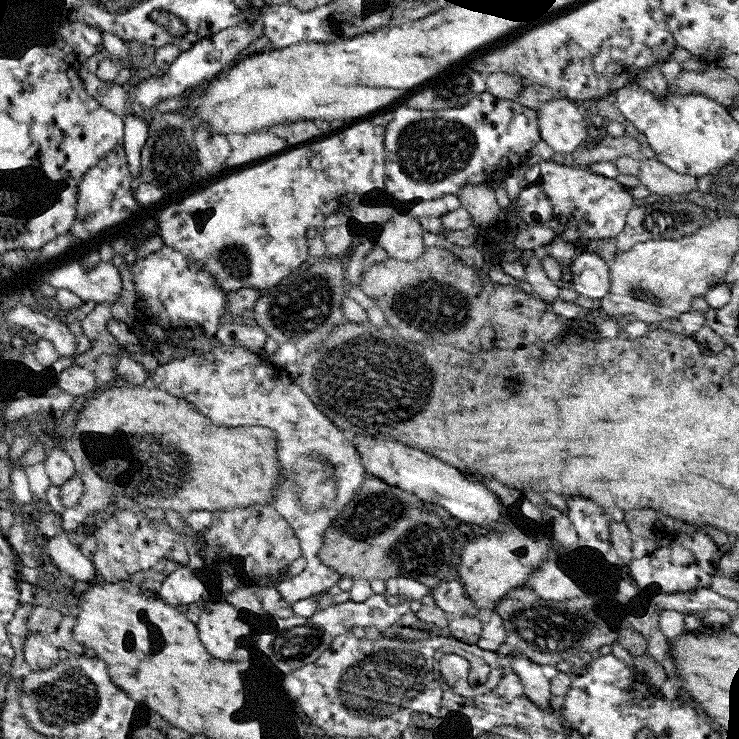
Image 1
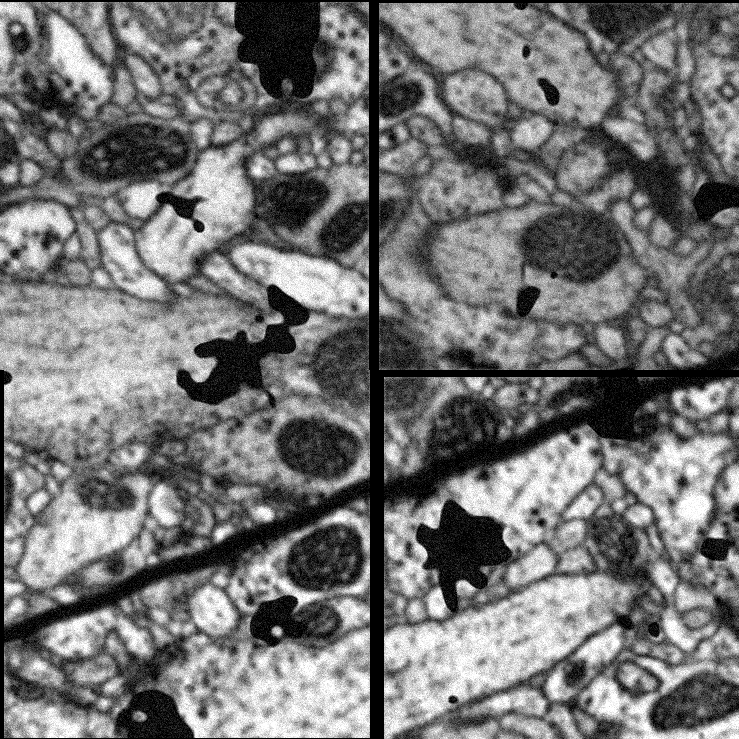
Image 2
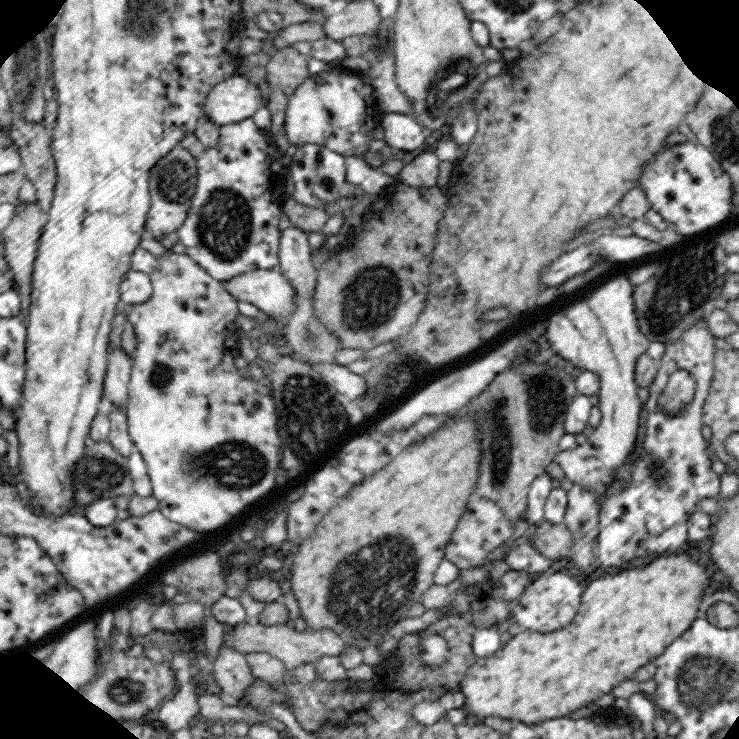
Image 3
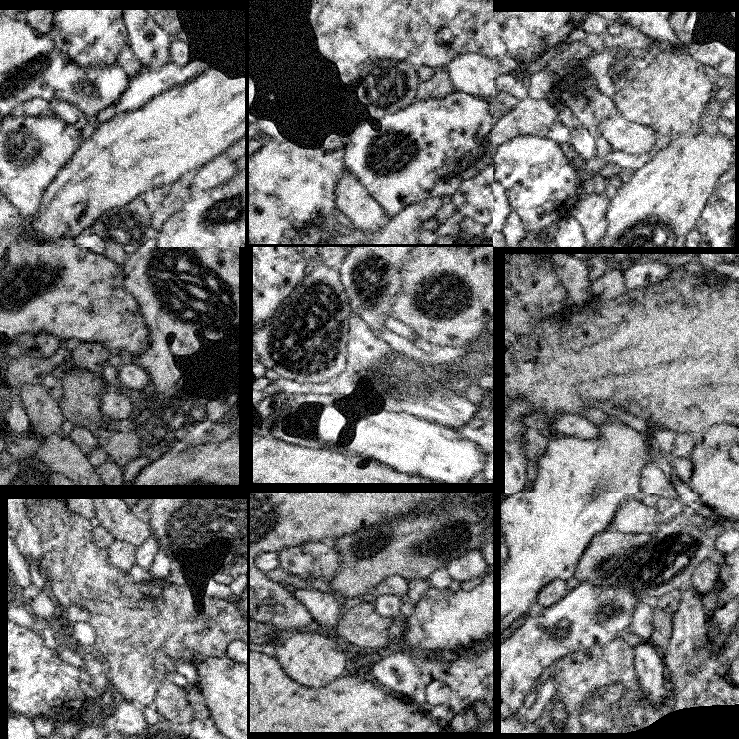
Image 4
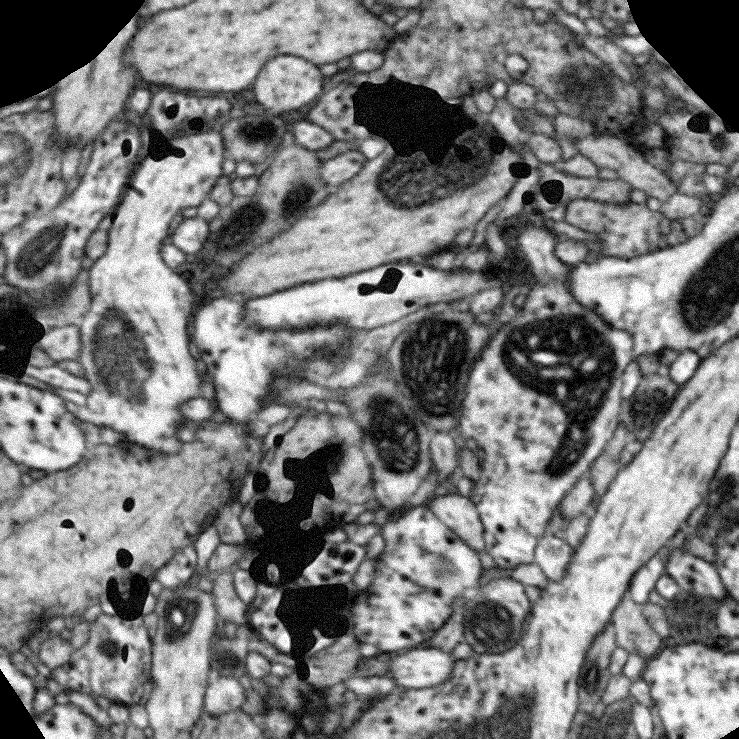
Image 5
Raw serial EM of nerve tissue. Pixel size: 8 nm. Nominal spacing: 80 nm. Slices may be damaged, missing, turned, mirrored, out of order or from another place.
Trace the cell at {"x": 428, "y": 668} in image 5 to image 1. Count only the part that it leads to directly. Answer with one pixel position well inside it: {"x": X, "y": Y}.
{"x": 561, "y": 122}

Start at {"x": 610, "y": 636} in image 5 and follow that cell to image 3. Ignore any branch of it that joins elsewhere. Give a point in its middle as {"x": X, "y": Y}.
{"x": 32, "y": 140}

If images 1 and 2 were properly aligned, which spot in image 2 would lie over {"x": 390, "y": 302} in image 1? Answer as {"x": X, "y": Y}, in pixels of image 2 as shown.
{"x": 365, "y": 450}

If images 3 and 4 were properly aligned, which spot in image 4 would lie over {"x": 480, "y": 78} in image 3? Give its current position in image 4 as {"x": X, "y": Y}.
{"x": 677, "y": 259}

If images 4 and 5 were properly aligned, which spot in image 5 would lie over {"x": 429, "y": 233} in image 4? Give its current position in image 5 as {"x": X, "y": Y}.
{"x": 367, "y": 514}

